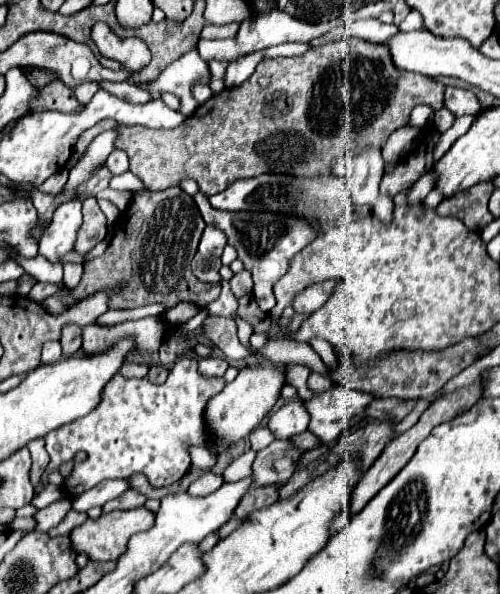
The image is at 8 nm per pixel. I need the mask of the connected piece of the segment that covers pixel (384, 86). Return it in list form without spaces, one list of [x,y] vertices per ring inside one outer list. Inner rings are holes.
[[[348,37],[348,39],[342,39],[342,41],[334,41],[334,43],[328,43],[328,45],[322,45],[322,47],[316,47],[316,49],[308,49],[304,55],[300,57],[276,57],[276,59],[264,59],[258,63],[254,75],[244,81],[242,85],[238,87],[232,87],[232,89],[224,89],[220,91],[218,95],[212,95],[212,99],[208,99],[206,103],[202,103],[190,117],[184,125],[176,127],[176,129],[150,129],[150,127],[140,127],[140,125],[134,125],[134,127],[122,127],[118,125],[116,121],[112,119],[102,119],[96,127],[90,127],[84,135],[80,135],[78,143],[76,143],[76,151],[82,155],[86,151],[86,147],[90,145],[90,141],[106,131],[106,129],[114,129],[118,127],[118,139],[116,139],[116,147],[118,149],[124,149],[130,157],[130,171],[144,183],[146,189],[150,191],[162,191],[162,189],[168,189],[172,185],[178,185],[180,181],[184,179],[194,179],[200,187],[200,191],[210,197],[210,195],[216,195],[220,191],[224,191],[232,181],[236,179],[246,179],[246,177],[256,177],[256,175],[264,175],[264,173],[286,173],[286,175],[330,175],[332,173],[332,163],[334,159],[346,151],[346,145],[352,143],[358,151],[364,149],[364,147],[384,147],[388,135],[404,125],[408,125],[410,121],[410,113],[416,105],[420,103],[430,103],[434,109],[440,109],[442,107],[442,97],[444,97],[444,85],[438,83],[436,79],[424,79],[424,75],[412,75],[408,71],[396,71],[396,67],[392,67],[392,57],[388,55],[388,47],[384,47],[384,43],[372,43],[372,41],[364,41],[364,39],[358,39],[358,37]]]

